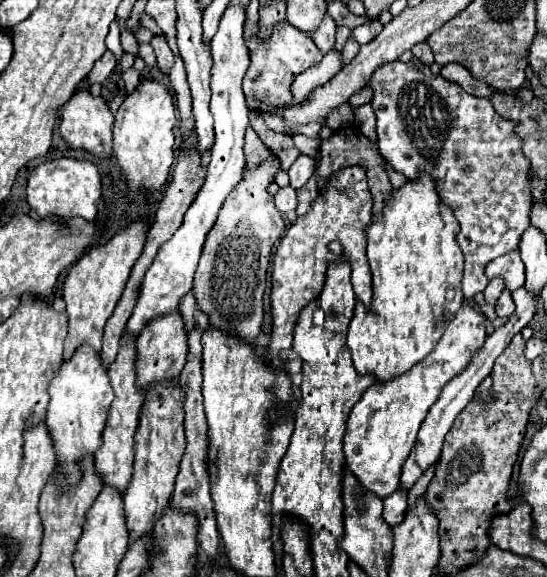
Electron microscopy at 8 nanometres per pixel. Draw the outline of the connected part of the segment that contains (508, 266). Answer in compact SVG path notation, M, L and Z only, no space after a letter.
M511 251L507 255L501 255L497 259L493 259L487 267L485 267L485 275L489 279L493 277L503 277L505 279L505 287L509 291L515 291L517 287L521 287L525 283L525 265L519 257L519 251Z

